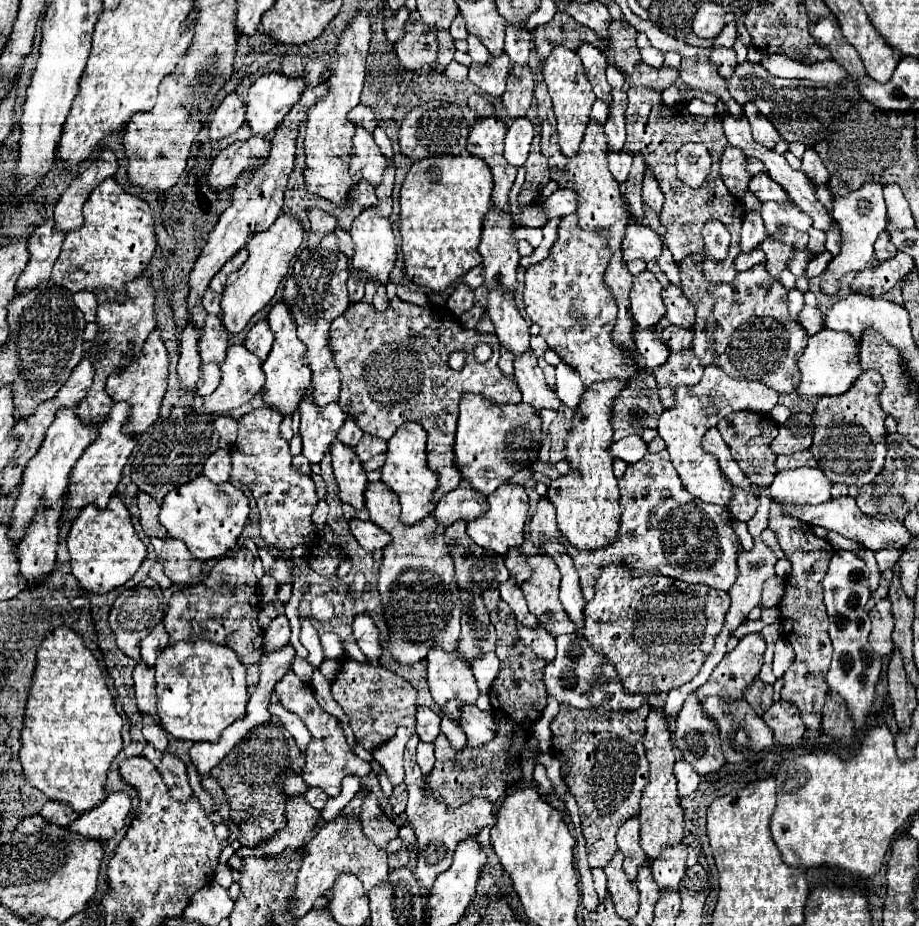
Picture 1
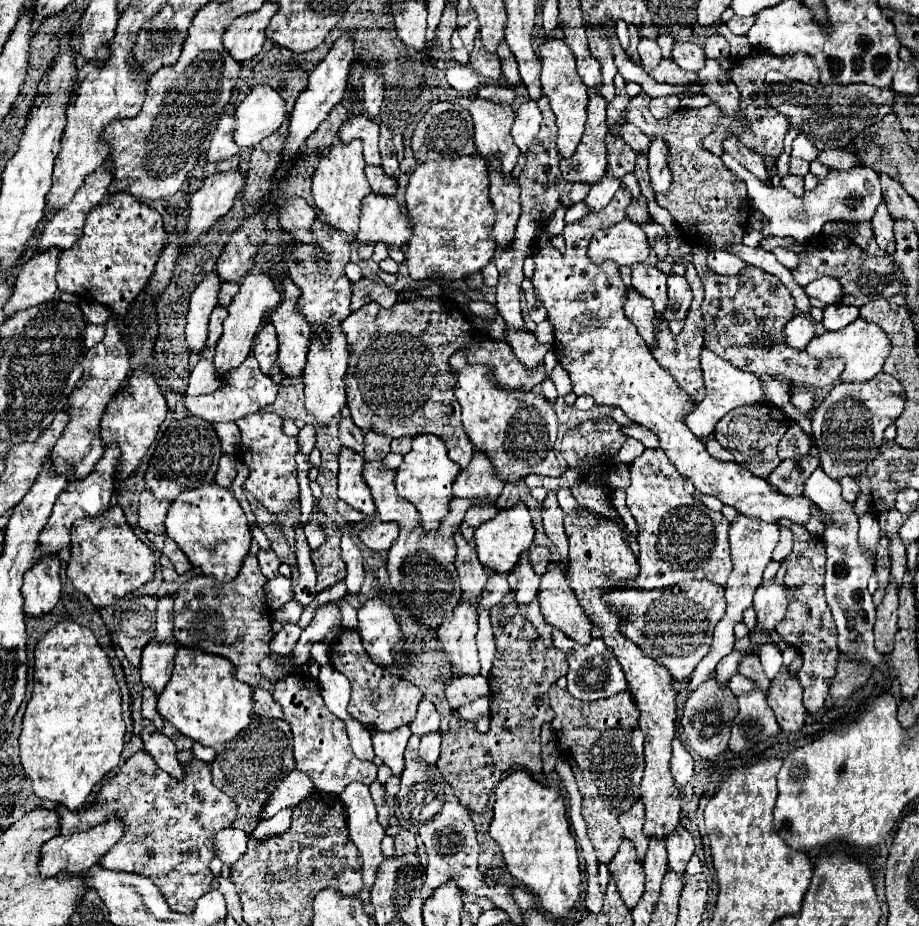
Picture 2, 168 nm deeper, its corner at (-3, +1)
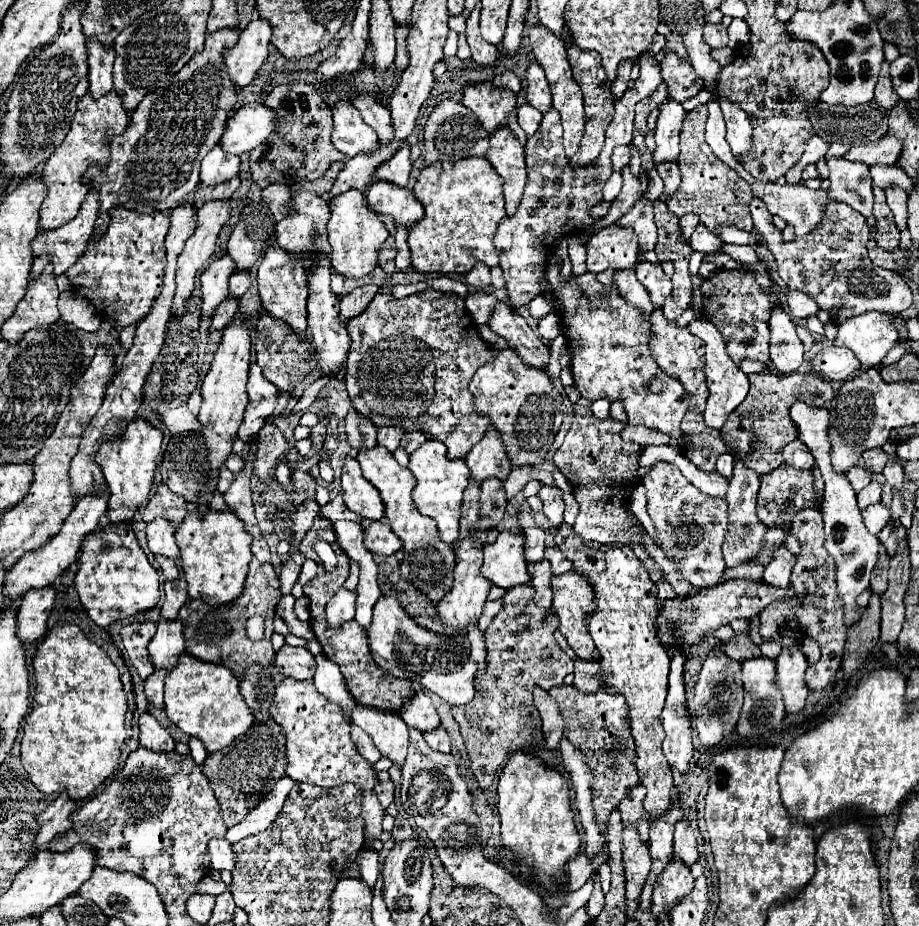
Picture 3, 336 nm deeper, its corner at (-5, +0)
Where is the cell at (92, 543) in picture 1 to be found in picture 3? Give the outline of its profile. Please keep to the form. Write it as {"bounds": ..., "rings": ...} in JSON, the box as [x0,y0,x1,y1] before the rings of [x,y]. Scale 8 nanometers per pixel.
{"bounds":[75,525,159,627],"rings":[[[113,525],[113,527],[107,527],[105,531],[87,535],[83,541],[79,565],[81,567],[75,575],[75,587],[77,587],[81,605],[85,607],[87,615],[99,627],[109,627],[111,623],[115,623],[119,619],[127,619],[137,613],[145,613],[145,611],[153,609],[159,601],[159,575],[147,561],[135,533],[127,525]]]}

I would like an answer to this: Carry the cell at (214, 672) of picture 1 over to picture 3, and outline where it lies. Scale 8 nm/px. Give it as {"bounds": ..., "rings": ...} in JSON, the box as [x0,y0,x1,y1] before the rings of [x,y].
{"bounds":[165,653,255,753],"rings":[[[187,653],[179,657],[177,667],[165,677],[165,713],[183,733],[199,737],[207,753],[231,745],[233,739],[247,733],[255,721],[239,693],[239,681],[231,669],[199,661]]]}

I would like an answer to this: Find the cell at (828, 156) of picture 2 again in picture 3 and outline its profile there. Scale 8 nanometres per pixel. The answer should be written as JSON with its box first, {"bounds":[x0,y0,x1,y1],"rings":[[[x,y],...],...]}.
{"bounds":[845,135,903,165],"rings":[[[883,135],[875,143],[863,145],[863,147],[851,147],[851,151],[845,155],[849,161],[863,161],[867,165],[895,165],[901,157],[903,143],[895,135]]]}

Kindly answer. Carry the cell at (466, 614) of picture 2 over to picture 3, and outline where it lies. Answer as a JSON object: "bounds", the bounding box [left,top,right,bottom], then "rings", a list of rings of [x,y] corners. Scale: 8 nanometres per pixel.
{"bounds":[437,517,499,629],"rings":[[[481,517],[475,525],[475,535],[467,535],[459,547],[455,549],[455,567],[453,567],[453,585],[451,589],[445,593],[445,597],[437,603],[437,611],[439,611],[439,617],[441,621],[447,625],[447,627],[459,627],[459,629],[465,629],[469,623],[477,623],[479,621],[479,615],[481,615],[481,607],[483,603],[487,601],[487,595],[489,595],[489,589],[491,589],[491,583],[481,577],[479,573],[479,565],[483,561],[483,547],[493,543],[499,535],[499,531],[495,529],[495,523],[489,519],[489,517]]]}

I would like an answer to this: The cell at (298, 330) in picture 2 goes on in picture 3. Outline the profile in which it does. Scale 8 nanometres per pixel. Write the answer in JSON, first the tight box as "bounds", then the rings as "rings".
{"bounds":[257,243,307,337],"rings":[[[273,243],[259,265],[257,271],[259,281],[259,297],[263,301],[263,307],[271,313],[275,319],[283,319],[295,333],[305,337],[307,329],[307,275],[303,261],[299,257],[289,255],[285,249],[281,249],[277,243]]]}

